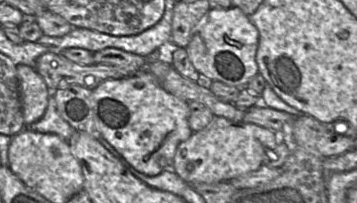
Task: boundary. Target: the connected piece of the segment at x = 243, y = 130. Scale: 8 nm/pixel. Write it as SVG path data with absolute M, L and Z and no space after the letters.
M214 116L204 129L196 131L177 146L173 160L174 172L188 184L229 182L257 171L263 165L266 152L280 142L282 138L269 129Z

